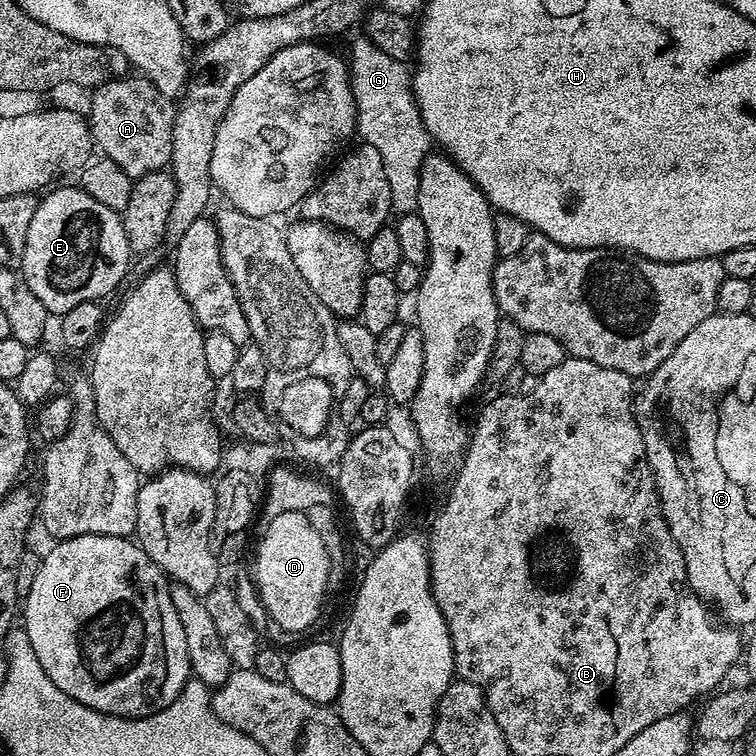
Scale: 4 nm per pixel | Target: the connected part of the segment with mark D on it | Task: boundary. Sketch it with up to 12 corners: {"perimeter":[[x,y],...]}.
{"perimeter":[[303,512],[263,525],[254,581],[269,621],[304,632],[328,555]]}

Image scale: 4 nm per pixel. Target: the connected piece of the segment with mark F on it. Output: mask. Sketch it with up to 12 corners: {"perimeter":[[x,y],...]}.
{"perimeter":[[123,536],[43,553],[22,627],[69,700],[134,721],[190,679]]}

